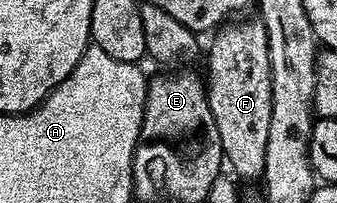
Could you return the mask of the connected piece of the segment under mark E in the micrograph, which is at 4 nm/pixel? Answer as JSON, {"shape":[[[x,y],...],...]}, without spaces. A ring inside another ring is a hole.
{"shape":[[[181,68],[176,72],[161,72],[158,78],[148,79],[149,91],[143,112],[141,138],[148,142],[165,142],[169,146],[180,147],[182,144],[196,141],[204,148],[209,146],[209,138],[219,138],[215,120],[211,116],[206,83],[197,74]]]}

